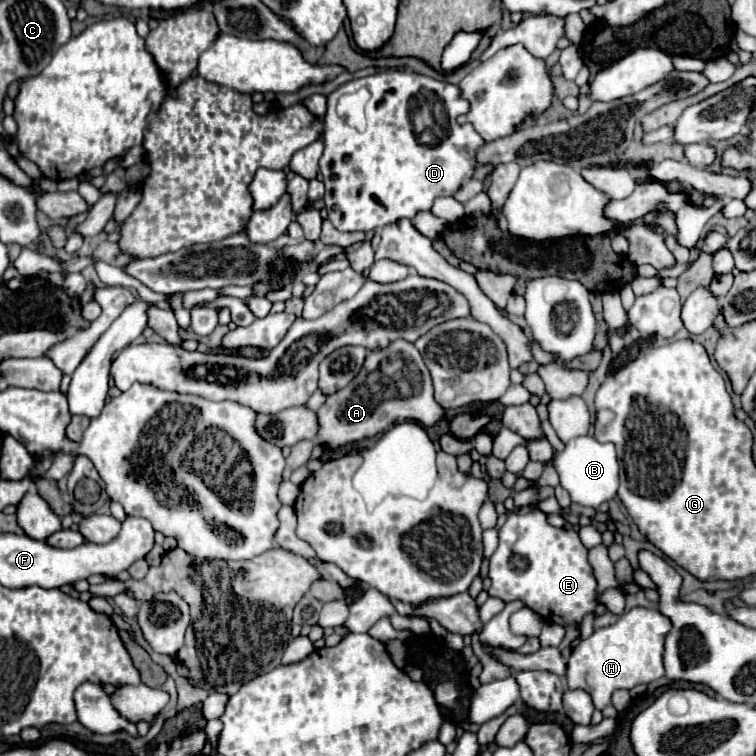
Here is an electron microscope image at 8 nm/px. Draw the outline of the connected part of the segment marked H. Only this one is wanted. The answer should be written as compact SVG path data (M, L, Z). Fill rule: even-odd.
M635 607L629 613L623 613L617 623L597 629L591 637L573 647L565 673L569 689L585 689L591 695L593 705L603 709L611 703L613 691L633 689L635 685L651 683L663 677L665 669L661 657L669 629L671 621L657 609Z

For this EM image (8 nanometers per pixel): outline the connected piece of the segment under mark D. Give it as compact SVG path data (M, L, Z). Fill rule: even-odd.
M383 71L363 79L353 79L329 93L327 113L323 117L325 151L319 161L321 177L325 183L323 199L327 205L329 221L339 231L367 233L403 217L413 219L417 211L431 209L435 197L457 193L457 189L467 179L471 179L475 167L475 151L483 145L483 139L473 129L473 125L457 123L457 115L467 111L469 103L459 97L457 85L409 71ZM423 127L427 127L429 133L435 131L435 139L421 139L419 129Z

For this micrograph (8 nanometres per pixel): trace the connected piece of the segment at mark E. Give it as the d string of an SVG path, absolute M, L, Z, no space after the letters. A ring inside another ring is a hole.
M537 507L529 513L509 513L505 525L499 529L499 547L491 555L489 565L489 595L499 597L505 603L521 599L529 609L533 609L537 615L541 615L549 623L557 623L563 627L581 625L583 617L587 613L595 613L603 607L599 603L597 595L597 579L593 575L593 569L587 561L587 549L581 543L575 529L557 529L549 525L547 515Z

